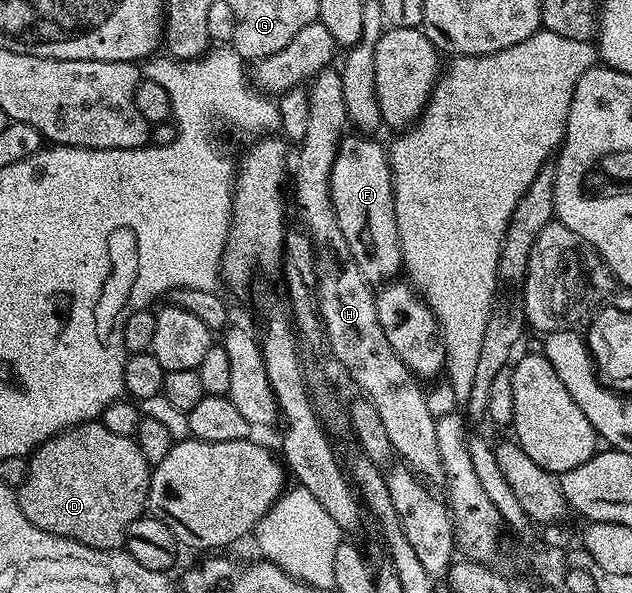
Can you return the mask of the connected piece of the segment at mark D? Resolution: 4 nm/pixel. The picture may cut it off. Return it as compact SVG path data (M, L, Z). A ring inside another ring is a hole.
M99 420L83 422L80 426L73 426L70 430L63 430L57 436L50 438L48 442L43 442L27 458L27 475L23 483L17 487L17 494L19 494L17 508L25 516L25 520L29 520L29 524L37 524L37 528L41 528L53 536L68 538L69 540L80 542L89 548L97 548L98 550L118 550L126 543L129 524L133 524L133 520L144 517L145 511L147 510L151 471L152 467L145 460L145 456L141 456L141 448L135 443L134 438L117 436L115 433L109 432L109 428L105 428L102 421Z

